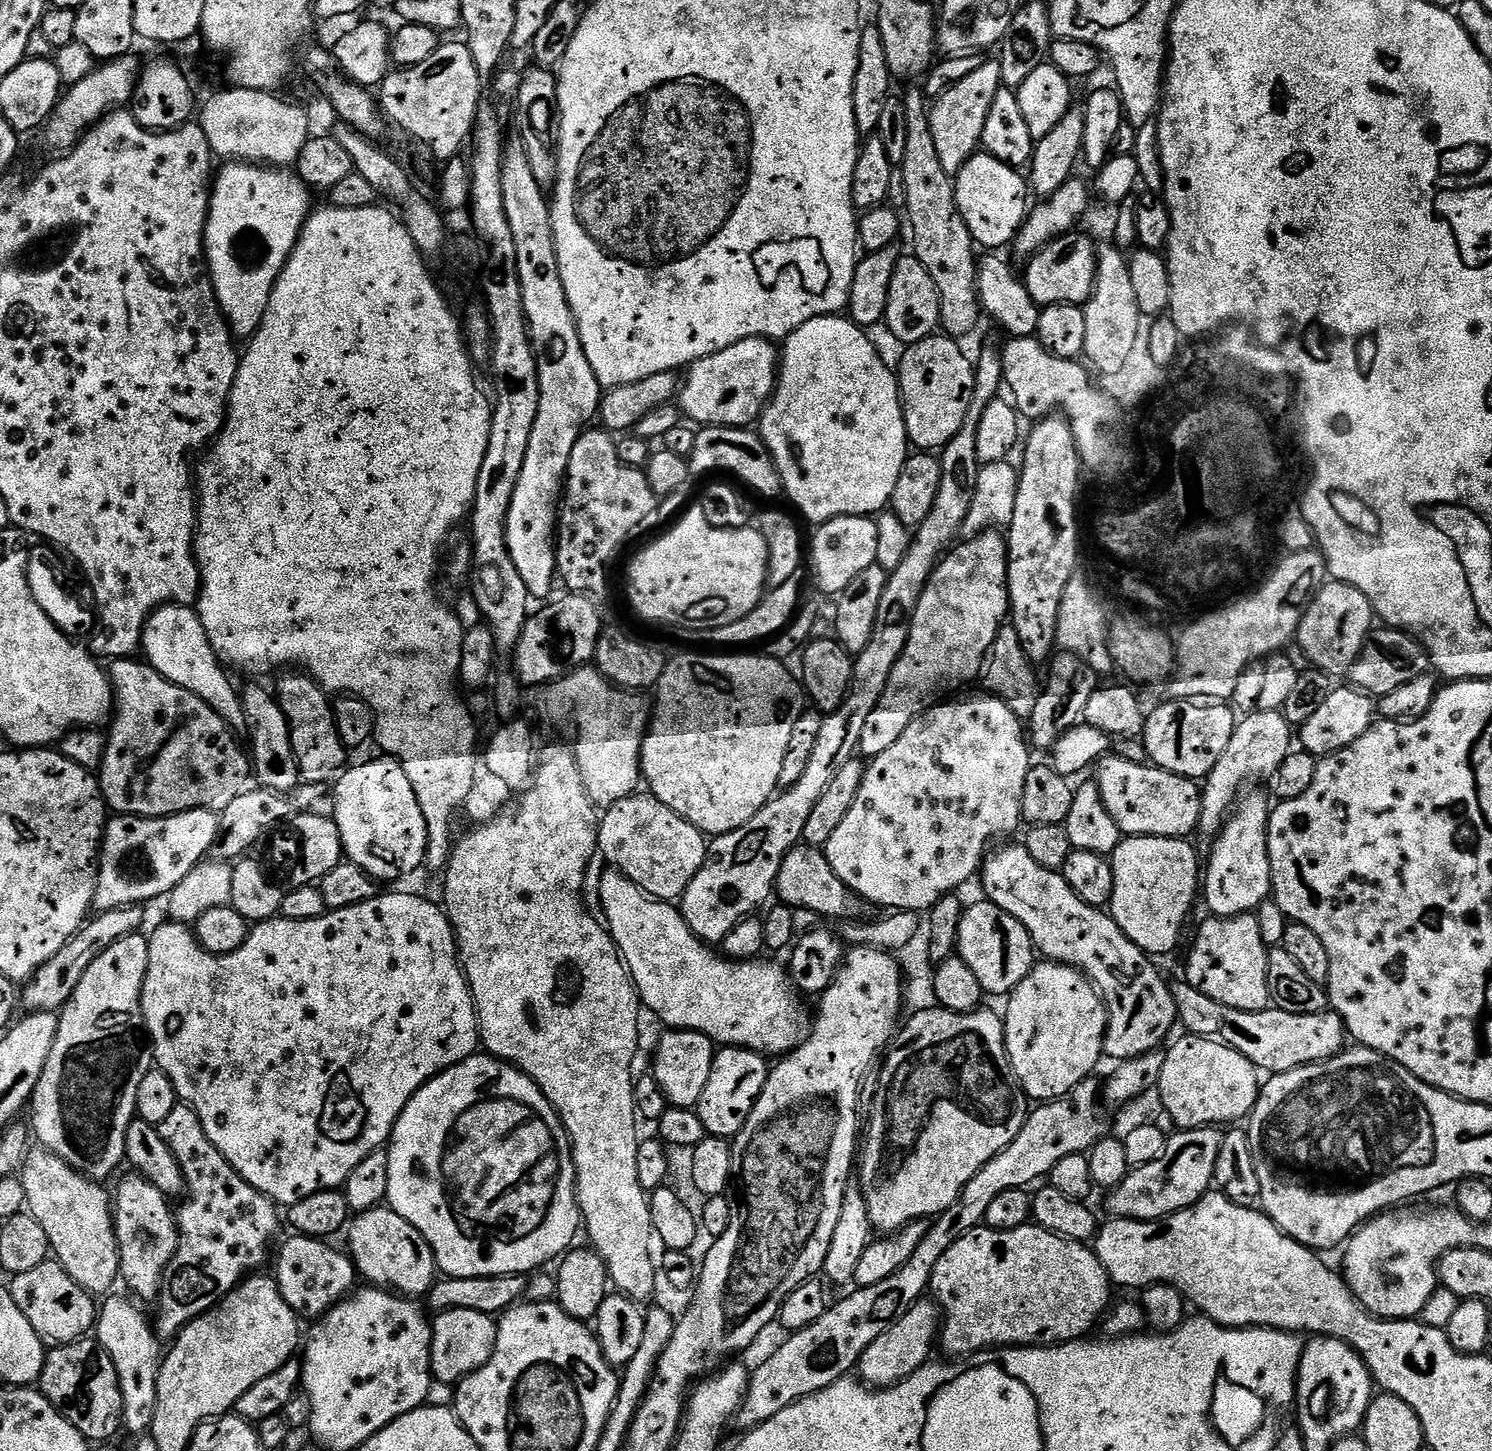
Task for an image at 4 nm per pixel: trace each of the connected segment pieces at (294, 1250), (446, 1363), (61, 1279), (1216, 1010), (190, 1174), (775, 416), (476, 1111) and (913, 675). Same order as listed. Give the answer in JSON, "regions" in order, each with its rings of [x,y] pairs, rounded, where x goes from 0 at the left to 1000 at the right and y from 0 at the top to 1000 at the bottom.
{"regions":[[[[198,850],[194,852],[185,863],[186,867],[184,881],[188,891],[199,906],[206,911],[214,910],[239,887],[240,877],[235,865],[231,861],[227,863],[221,858],[216,855]]],[[[299,903],[292,909],[289,910],[290,952],[293,955],[308,955],[309,951],[328,939],[332,927],[333,910],[320,903]]],[[[37,868],[28,870],[28,873],[23,873],[23,875],[17,875],[17,878],[8,879],[7,890],[12,903],[17,906],[17,911],[23,914],[23,917],[32,928],[50,926],[56,924],[62,917],[66,906],[66,899],[62,891],[57,889],[48,878]]],[[[795,675],[785,677],[788,700],[797,713],[816,716],[830,724],[838,733],[849,740],[855,741],[891,730],[900,724],[902,717],[901,703],[895,697],[888,696],[883,699],[863,699],[853,693],[843,697],[834,697],[815,691],[808,685],[800,682]]],[[[119,760],[114,768],[106,775],[109,787],[114,790],[117,798],[119,798],[119,804],[123,810],[125,824],[123,825],[121,833],[117,833],[119,854],[118,864],[113,875],[110,878],[107,886],[107,892],[105,901],[105,910],[103,907],[103,918],[105,921],[117,922],[124,914],[129,910],[133,909],[138,904],[141,904],[151,893],[158,889],[163,882],[174,877],[174,874],[180,868],[180,862],[183,862],[182,854],[185,852],[188,844],[189,846],[189,838],[186,836],[186,830],[180,825],[174,822],[170,817],[166,816],[160,808],[154,804],[152,798],[141,787],[133,768],[125,761]]],[[[563,216],[546,219],[535,225],[525,235],[520,269],[509,285],[508,300],[521,324],[525,341],[531,344],[532,349],[544,363],[562,356],[592,354],[596,349],[602,327],[605,327],[605,321],[610,314],[601,257],[591,251],[583,238],[580,227]]],[[[317,726],[283,748],[265,772],[259,793],[261,801],[259,829],[269,839],[272,839],[272,842],[275,842],[275,845],[277,845],[277,848],[280,848],[283,853],[286,853],[292,868],[292,873],[298,880],[323,881],[336,878],[359,877],[364,875],[362,874],[364,871],[377,866],[384,859],[383,854],[385,853],[386,848],[389,848],[389,829],[386,828],[386,804],[383,800],[383,788],[381,786],[381,779],[371,762],[369,762],[366,754],[361,751],[359,746],[352,739],[347,738],[344,733],[338,731],[326,726]]],[[[663,365],[646,374],[649,375],[641,374],[631,385],[619,405],[607,448],[602,453],[586,492],[578,502],[575,516],[577,522],[584,522],[597,517],[613,495],[654,465],[655,468],[666,449],[670,433],[676,427],[675,371],[670,366]]]]}

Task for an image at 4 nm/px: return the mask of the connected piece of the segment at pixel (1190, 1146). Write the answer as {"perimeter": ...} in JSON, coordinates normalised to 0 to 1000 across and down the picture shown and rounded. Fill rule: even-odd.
{"perimeter":[[[817,777],[798,777],[784,782],[780,795],[775,800],[764,805],[759,805],[752,815],[742,822],[743,833],[746,839],[751,841],[777,841],[779,838],[784,838],[788,835],[800,830],[805,827],[807,822],[813,818],[815,812],[815,802],[816,801],[816,793],[819,780]]]}

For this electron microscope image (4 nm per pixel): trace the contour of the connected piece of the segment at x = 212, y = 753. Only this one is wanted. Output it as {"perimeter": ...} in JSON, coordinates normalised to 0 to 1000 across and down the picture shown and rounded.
{"perimeter":[[[91,453],[74,456],[74,468],[76,493],[66,537],[70,553],[76,560],[101,564],[140,557],[147,561],[165,545],[167,519],[161,516],[156,502],[135,481],[117,473]]]}

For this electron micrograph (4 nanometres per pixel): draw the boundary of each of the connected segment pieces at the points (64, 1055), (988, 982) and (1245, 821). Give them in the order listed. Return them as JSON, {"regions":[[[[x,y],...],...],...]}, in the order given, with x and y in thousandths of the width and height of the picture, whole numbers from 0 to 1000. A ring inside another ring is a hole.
{"regions":[[[[97,644],[82,646],[79,649],[76,649],[76,652],[74,652],[67,656],[66,660],[60,664],[60,669],[58,669],[58,671],[55,673],[55,677],[52,677],[52,682],[50,682],[50,685],[40,698],[39,713],[36,715],[36,721],[34,721],[34,729],[31,729],[31,735],[28,737],[28,743],[25,743],[25,748],[23,751],[20,759],[20,766],[21,764],[21,775],[20,774],[20,777],[23,781],[23,785],[25,783],[29,788],[27,789],[32,793],[34,794],[36,797],[42,798],[42,801],[44,801],[50,808],[54,808],[59,813],[65,815],[70,815],[72,810],[77,809],[78,804],[80,802],[82,803],[84,802],[84,779],[87,776],[87,773],[92,771],[92,748],[95,746],[95,743],[98,743],[98,740],[103,738],[103,736],[102,720],[97,708],[97,700],[95,699],[95,681],[98,677],[98,666],[100,663],[99,645]]],[[[657,619],[655,623],[649,622],[647,625],[642,640],[641,656],[647,663],[647,666],[650,666],[658,682],[663,687],[673,688],[678,685],[691,671],[696,662],[694,652],[688,638],[685,638],[682,633],[674,630],[674,627],[662,619]]],[[[838,546],[832,548],[818,575],[814,577],[813,582],[815,582],[812,584],[810,595],[808,593],[808,600],[806,604],[806,620],[810,622],[812,631],[835,631],[841,629],[842,626],[853,618],[853,598],[850,588],[851,549],[847,549],[845,546]]]]}

